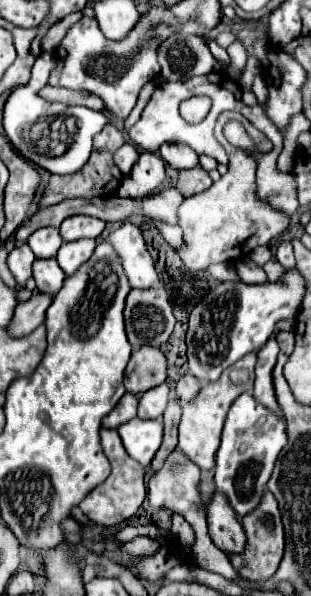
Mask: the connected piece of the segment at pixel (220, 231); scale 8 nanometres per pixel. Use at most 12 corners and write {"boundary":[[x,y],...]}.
{"boundary":[[256,159],[182,201],[176,249],[192,273],[268,245],[290,219],[256,197]]}

